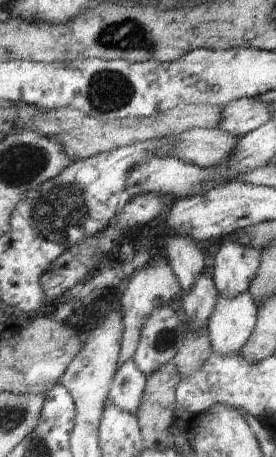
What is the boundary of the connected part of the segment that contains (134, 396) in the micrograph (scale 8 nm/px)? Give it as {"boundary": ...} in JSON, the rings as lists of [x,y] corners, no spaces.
{"boundary":[[[133,359],[117,368],[109,390],[109,399],[124,412],[135,415],[143,401],[147,378]]]}

